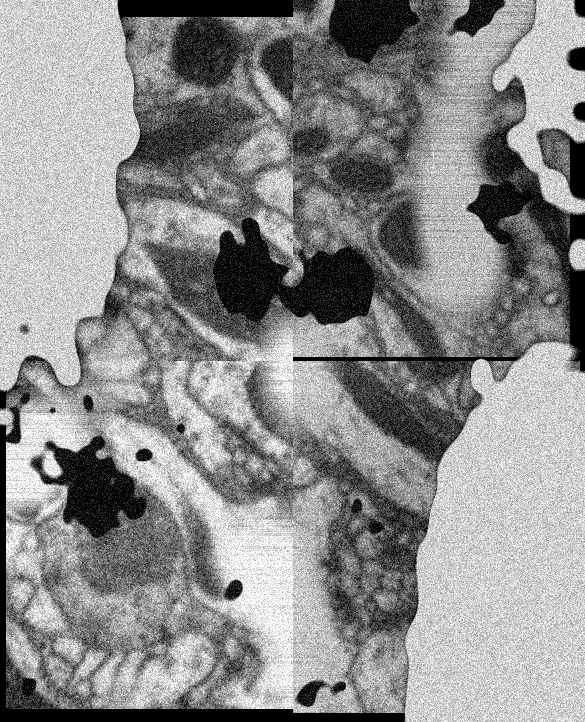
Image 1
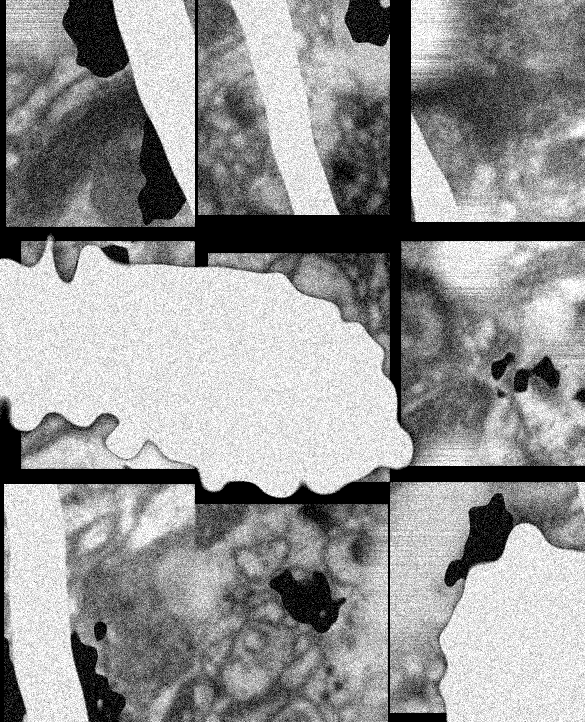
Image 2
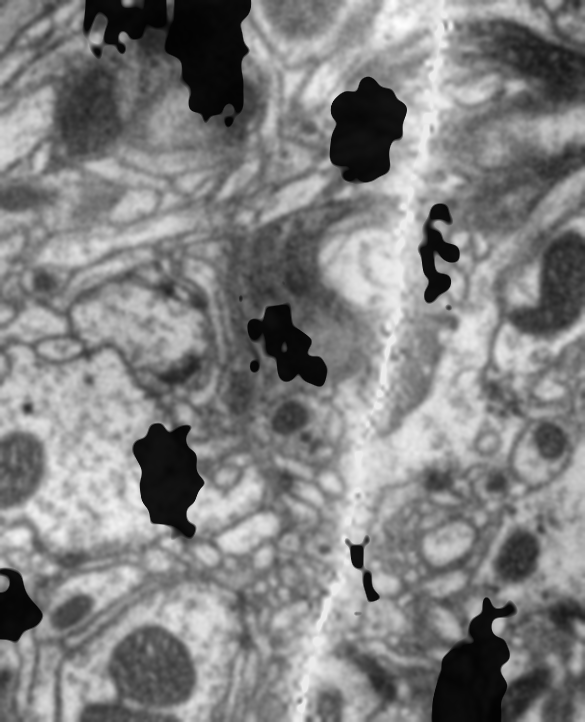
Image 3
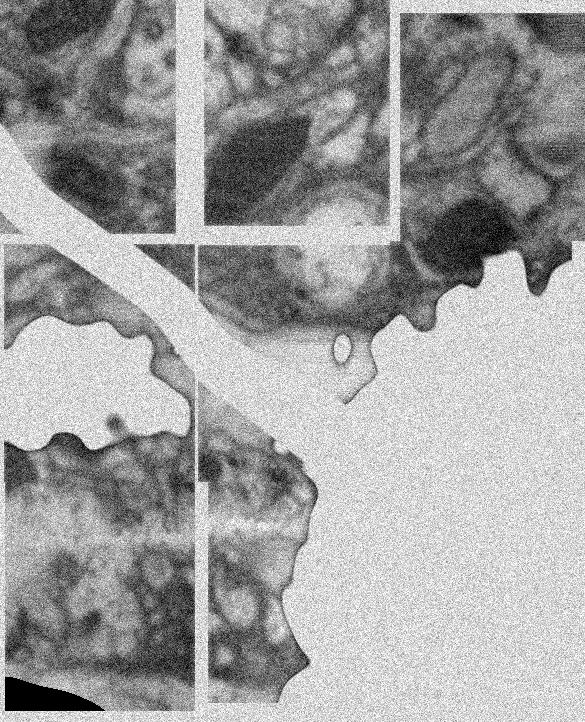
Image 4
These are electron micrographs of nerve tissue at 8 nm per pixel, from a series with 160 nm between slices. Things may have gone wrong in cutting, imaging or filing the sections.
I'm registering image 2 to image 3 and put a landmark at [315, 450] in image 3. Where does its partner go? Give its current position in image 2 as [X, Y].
[326, 18]

